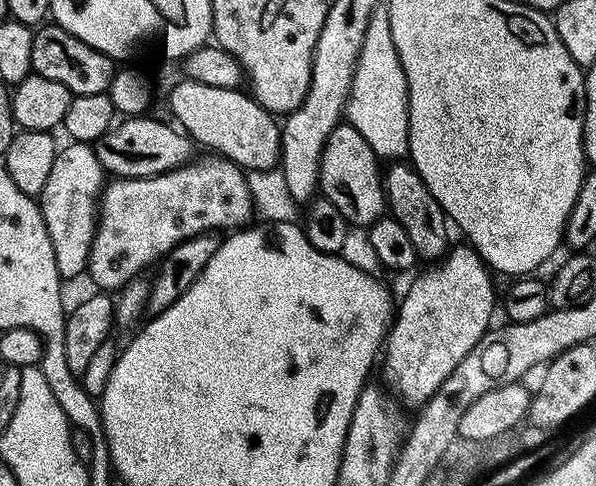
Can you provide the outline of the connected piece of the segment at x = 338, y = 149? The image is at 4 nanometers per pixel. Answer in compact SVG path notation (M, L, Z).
M340 123L329 135L329 139L323 148L321 155L321 167L319 168L319 189L325 191L325 196L329 199L329 203L333 203L333 207L337 207L337 211L341 211L341 215L347 220L348 226L364 225L370 227L384 216L387 206L386 191L384 189L384 170L380 167L380 158L375 156L373 147L369 147L369 143L365 143L361 131L357 131L357 127L353 127L349 123Z

